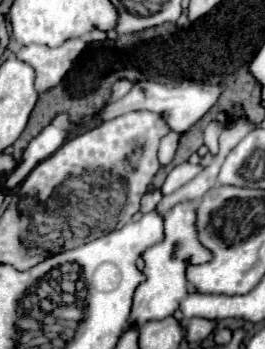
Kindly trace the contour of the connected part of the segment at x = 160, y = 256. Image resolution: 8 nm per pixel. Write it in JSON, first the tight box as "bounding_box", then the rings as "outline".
{"bounding_box":[124,204,212,328],"outline":[[[176,204],[164,218],[164,228],[166,228],[166,238],[160,244],[154,244],[148,248],[142,258],[146,262],[144,266],[144,276],[146,282],[136,288],[134,294],[134,306],[130,312],[130,318],[124,326],[128,328],[140,328],[148,320],[162,320],[172,316],[178,310],[180,300],[188,294],[188,282],[186,282],[186,266],[188,264],[202,264],[212,258],[212,254],[200,244],[198,234],[196,234],[196,210],[188,204]]]}

